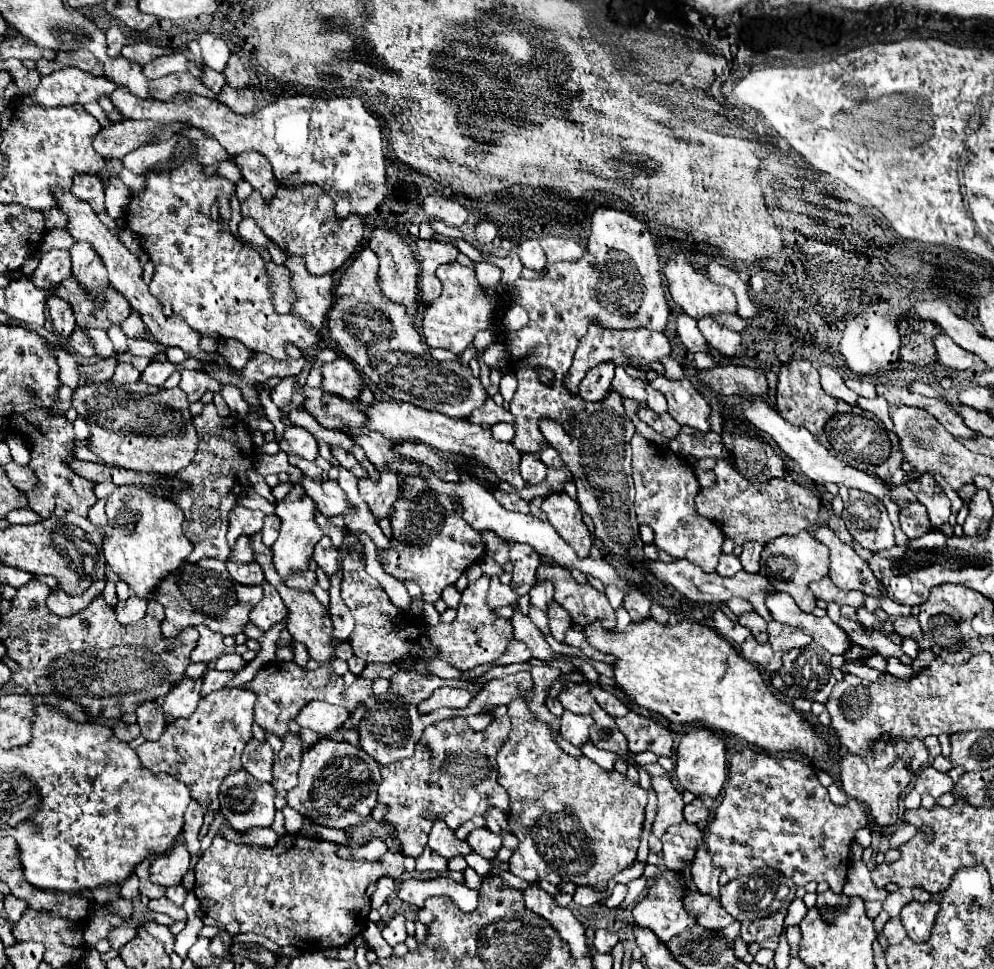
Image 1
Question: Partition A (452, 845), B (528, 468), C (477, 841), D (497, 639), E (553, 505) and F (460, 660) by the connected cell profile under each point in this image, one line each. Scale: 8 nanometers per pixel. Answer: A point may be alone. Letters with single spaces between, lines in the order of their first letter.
A
B
C
D F
E

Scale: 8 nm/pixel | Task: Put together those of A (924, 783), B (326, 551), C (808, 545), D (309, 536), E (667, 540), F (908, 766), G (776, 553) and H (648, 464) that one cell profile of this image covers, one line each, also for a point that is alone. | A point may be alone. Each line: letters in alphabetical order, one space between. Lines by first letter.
A
B
C G
D
E H
F

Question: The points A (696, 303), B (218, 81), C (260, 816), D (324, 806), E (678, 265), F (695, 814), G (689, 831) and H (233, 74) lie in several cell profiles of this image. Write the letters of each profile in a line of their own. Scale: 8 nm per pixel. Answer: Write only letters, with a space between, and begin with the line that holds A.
A E
B
C
D
F
G
H

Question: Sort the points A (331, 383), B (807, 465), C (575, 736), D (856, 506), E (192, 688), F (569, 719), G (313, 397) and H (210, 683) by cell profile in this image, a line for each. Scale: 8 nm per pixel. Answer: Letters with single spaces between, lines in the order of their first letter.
A
B
C F
D
E
G
H

